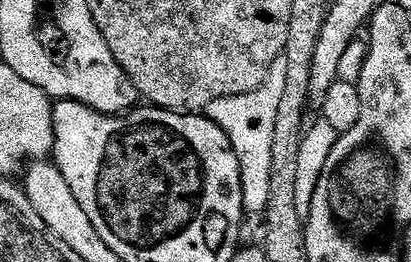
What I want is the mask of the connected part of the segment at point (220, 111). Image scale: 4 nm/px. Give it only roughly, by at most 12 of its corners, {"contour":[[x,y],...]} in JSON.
{"contour":[[282,91],[220,98],[204,113],[234,144],[251,213],[270,207]]}

